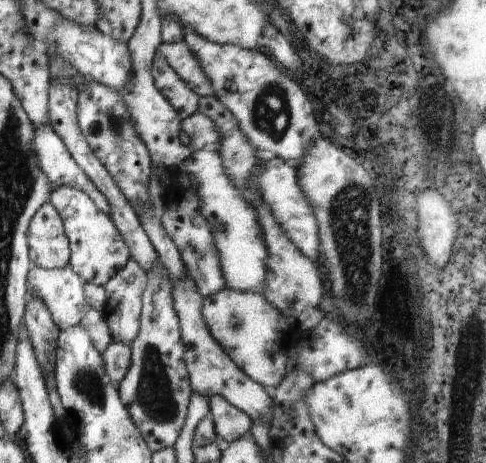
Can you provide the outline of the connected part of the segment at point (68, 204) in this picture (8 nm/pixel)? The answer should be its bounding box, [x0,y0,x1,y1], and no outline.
[49,186,131,286]

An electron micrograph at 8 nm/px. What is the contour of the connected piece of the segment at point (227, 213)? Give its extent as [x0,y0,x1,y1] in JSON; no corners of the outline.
[180,148,268,293]

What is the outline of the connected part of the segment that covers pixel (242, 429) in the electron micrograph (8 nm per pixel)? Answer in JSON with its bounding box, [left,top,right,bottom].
[208,395,253,443]

